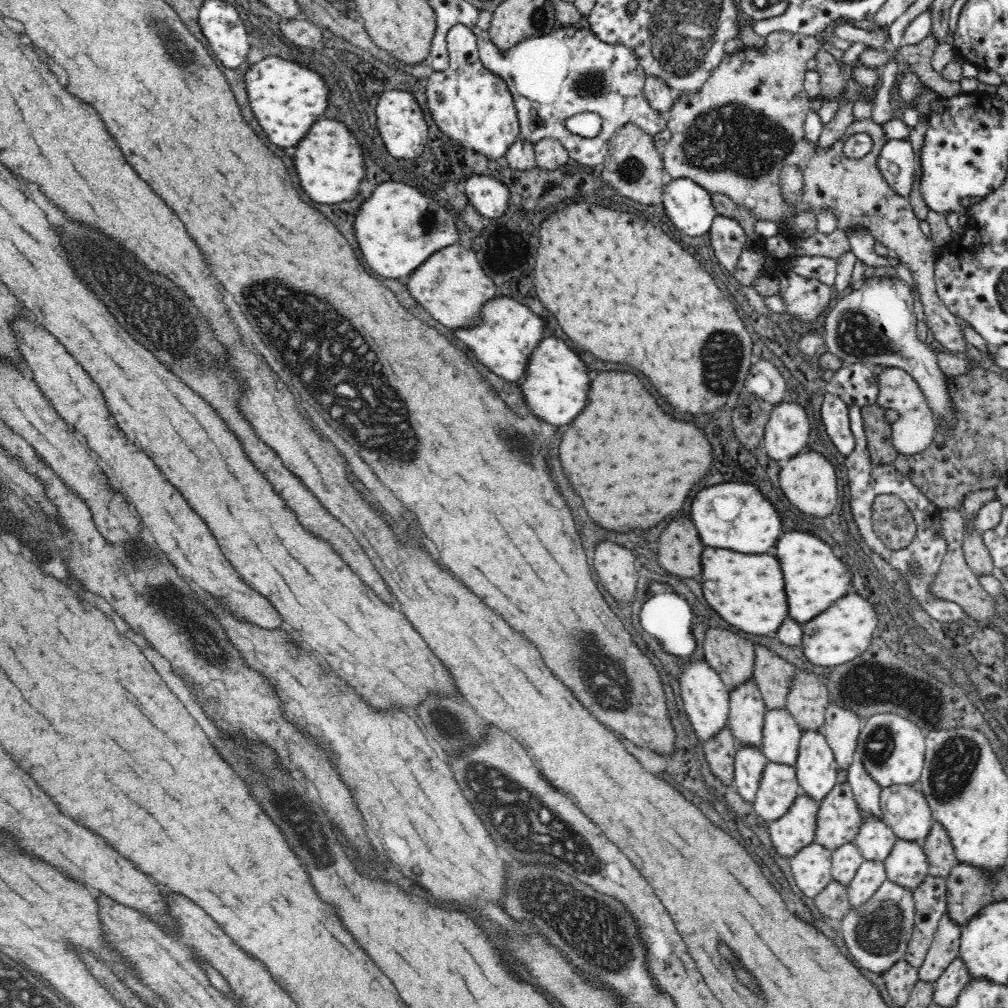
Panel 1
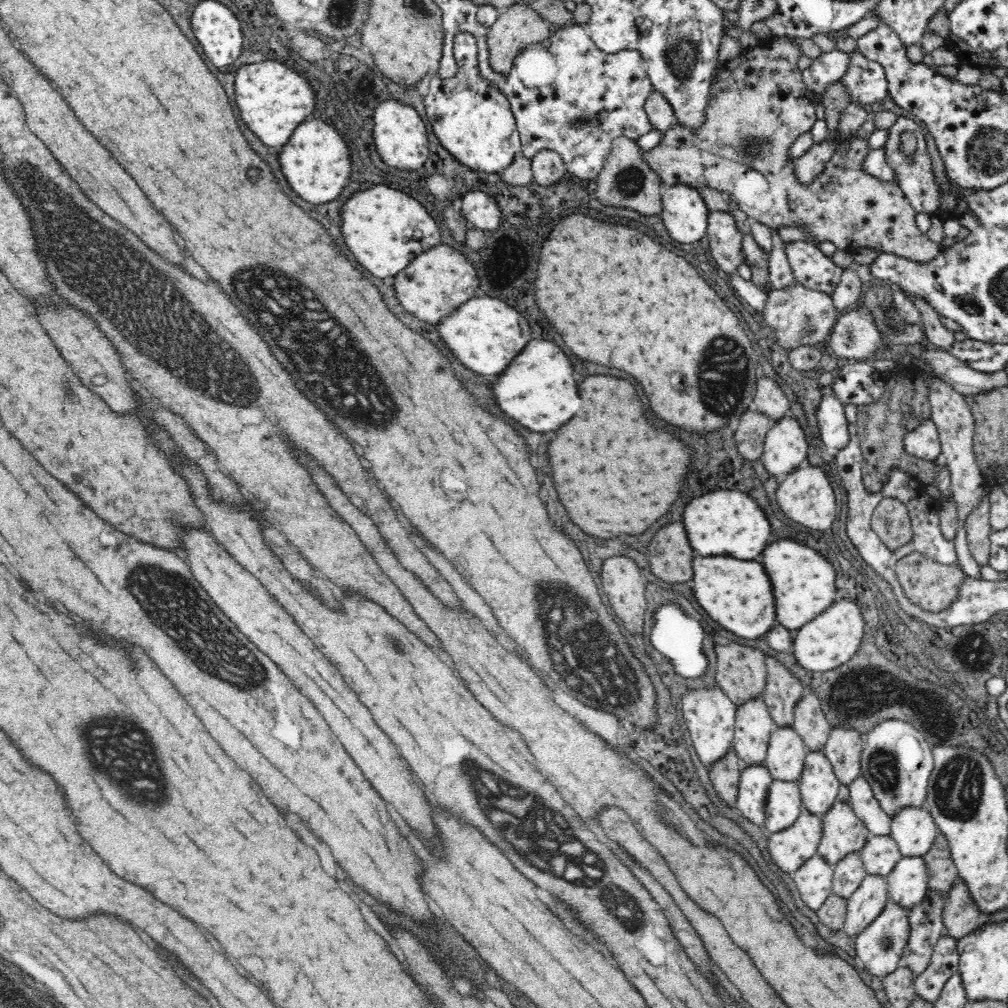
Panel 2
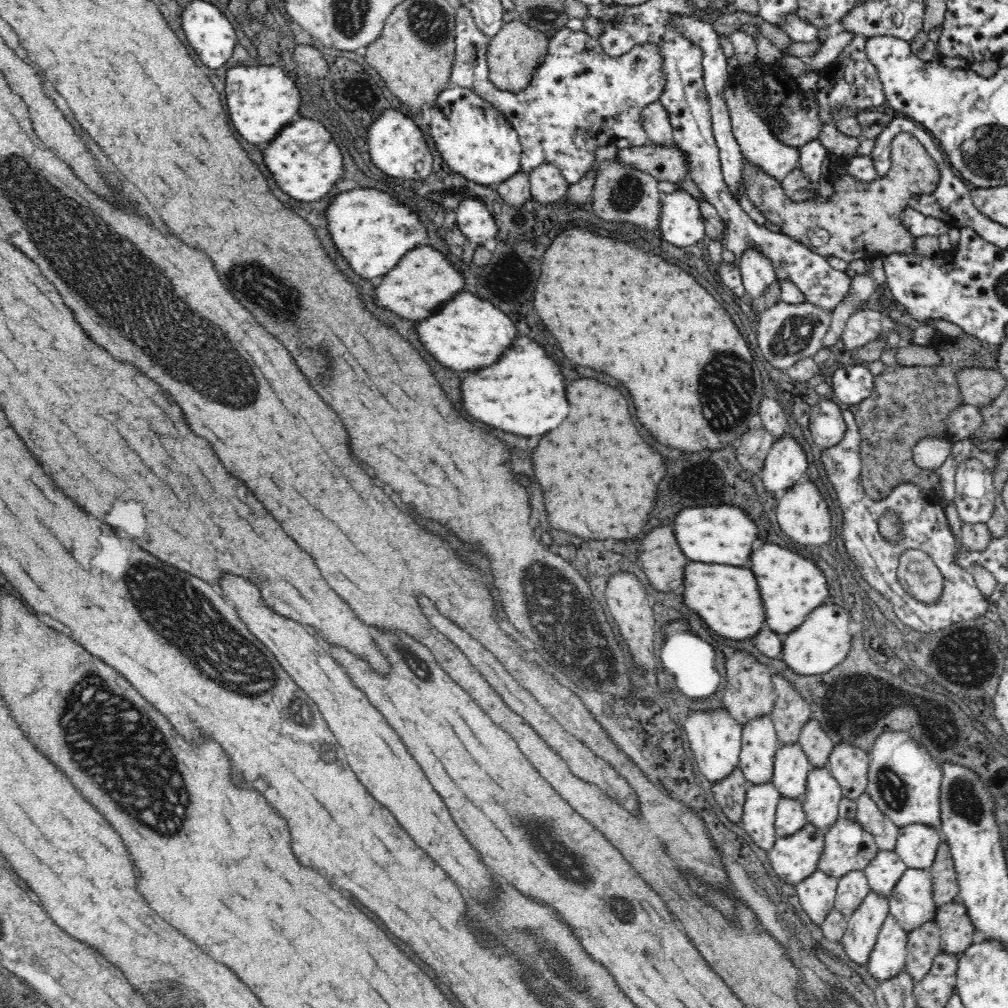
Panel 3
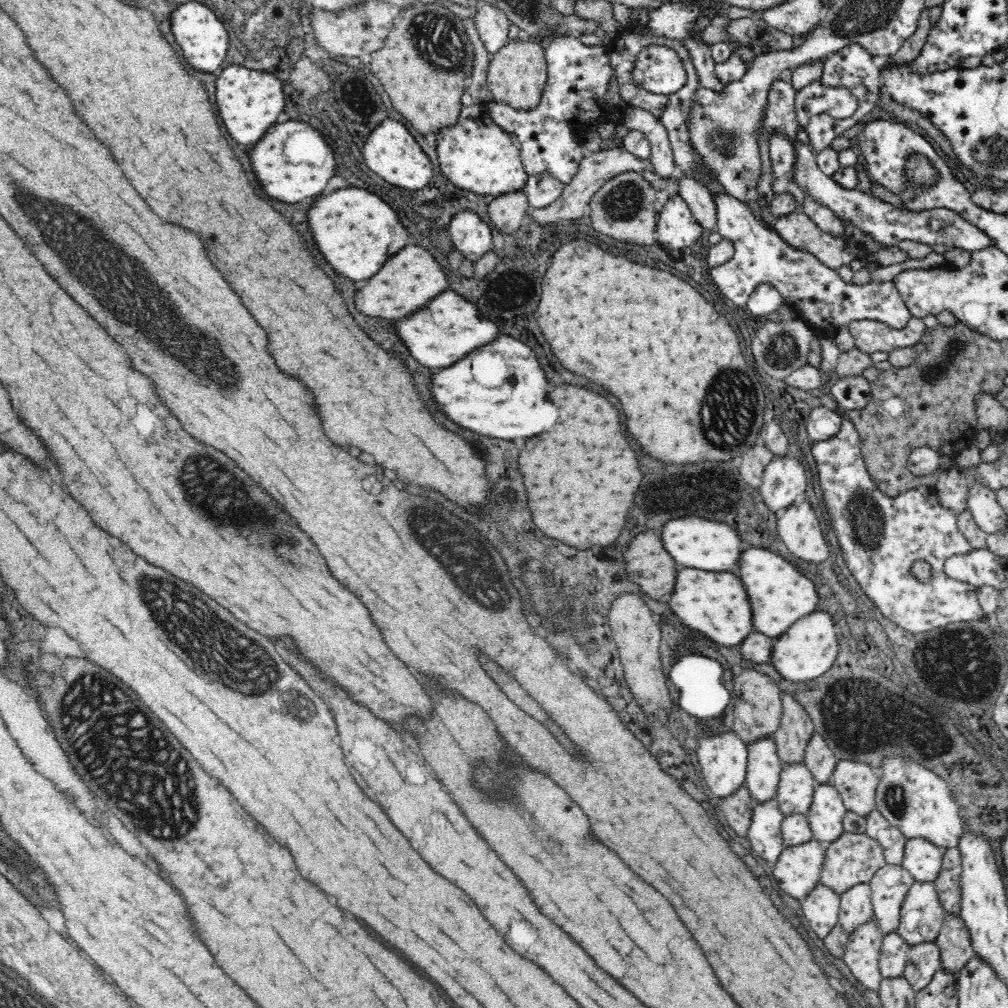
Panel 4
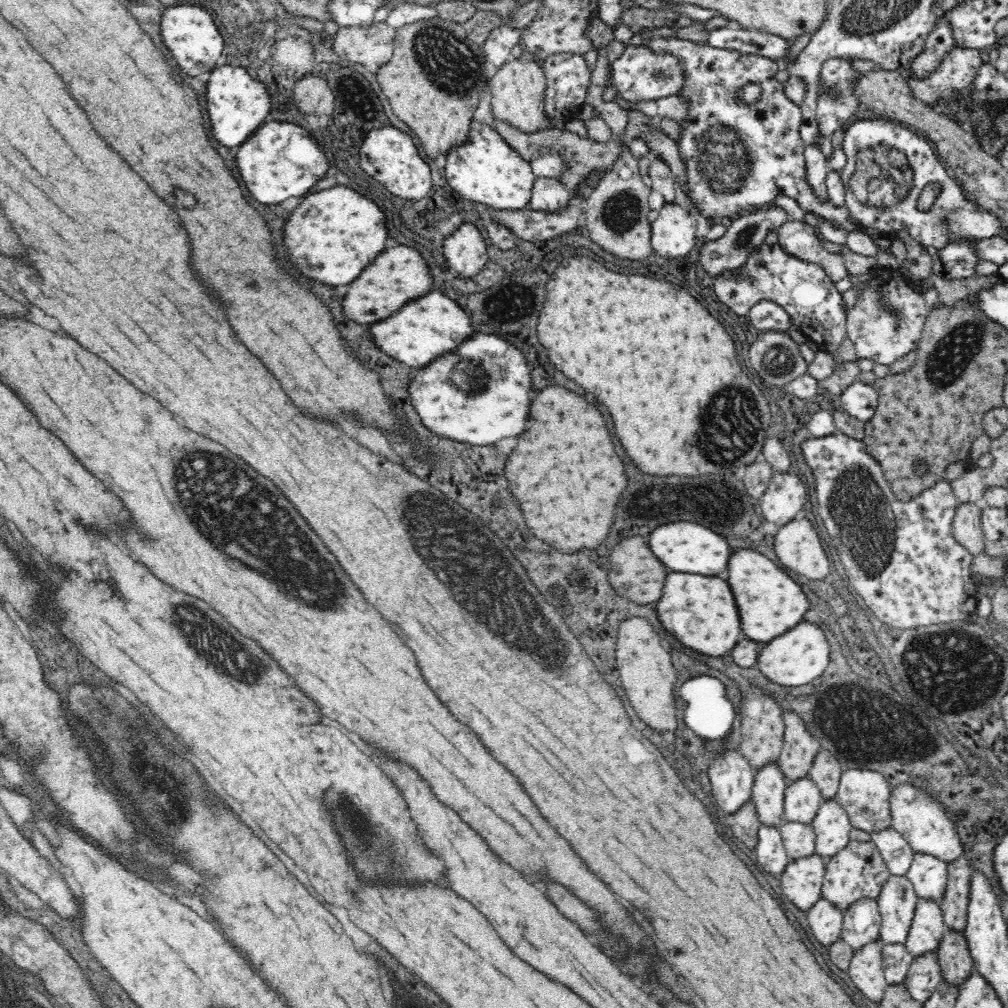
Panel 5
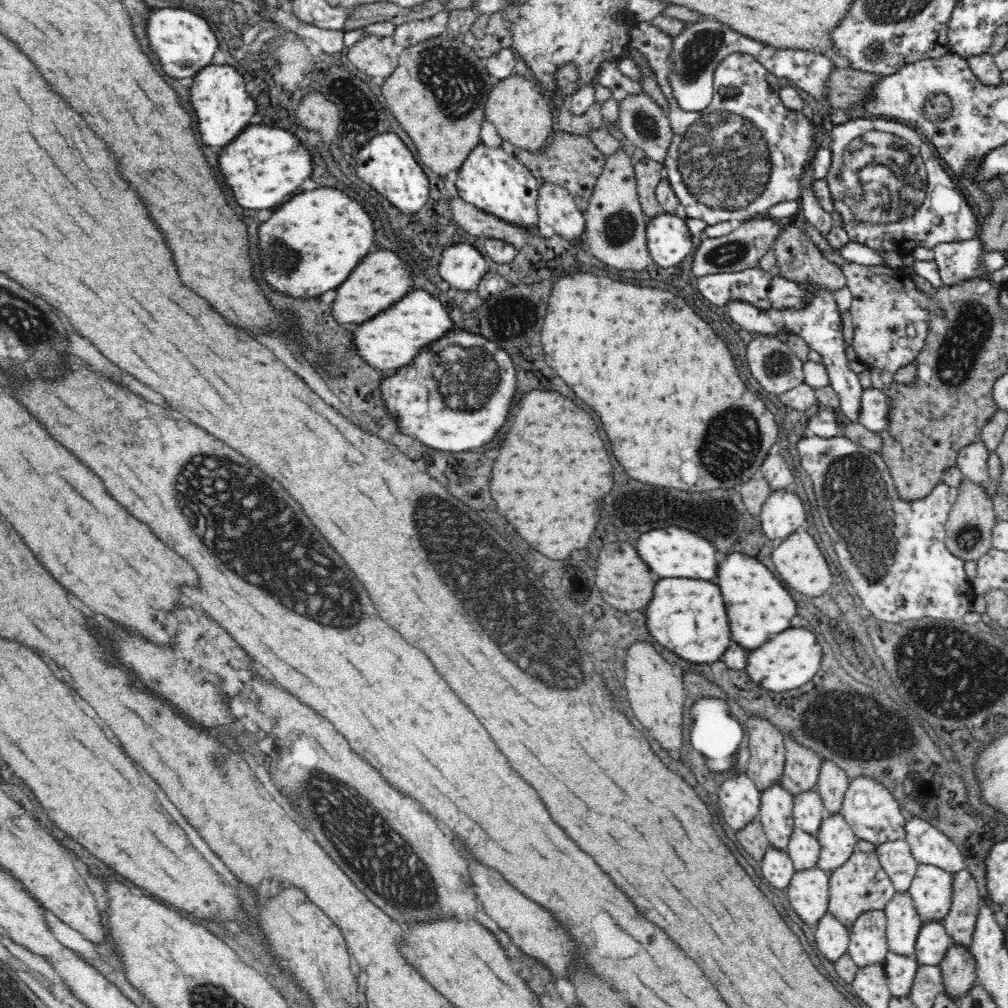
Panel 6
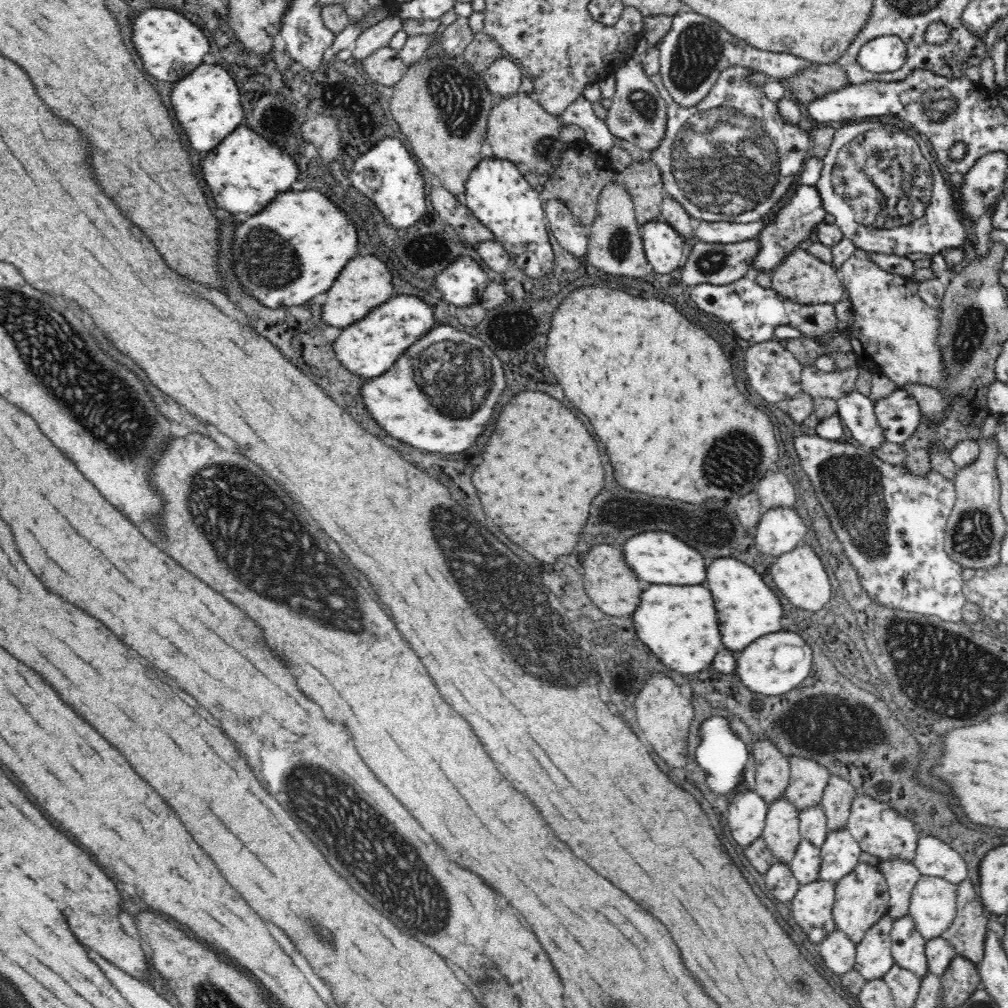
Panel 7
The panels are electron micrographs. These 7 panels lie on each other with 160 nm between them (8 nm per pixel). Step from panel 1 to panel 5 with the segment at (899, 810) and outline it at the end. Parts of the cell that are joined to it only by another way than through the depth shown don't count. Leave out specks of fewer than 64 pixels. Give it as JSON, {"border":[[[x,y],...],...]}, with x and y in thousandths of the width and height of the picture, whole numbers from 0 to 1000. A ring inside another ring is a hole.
{"border":[[[908,847],[899,867],[912,892],[935,895],[939,881],[939,857],[921,847]]]}

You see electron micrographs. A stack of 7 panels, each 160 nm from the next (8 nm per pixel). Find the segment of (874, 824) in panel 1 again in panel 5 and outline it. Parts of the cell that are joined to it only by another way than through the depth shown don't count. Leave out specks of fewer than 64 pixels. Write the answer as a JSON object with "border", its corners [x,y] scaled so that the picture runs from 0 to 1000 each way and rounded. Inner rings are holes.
{"border":[[[884,869],[871,888],[874,905],[873,932],[877,937],[898,937],[907,915],[912,891],[898,869]]]}

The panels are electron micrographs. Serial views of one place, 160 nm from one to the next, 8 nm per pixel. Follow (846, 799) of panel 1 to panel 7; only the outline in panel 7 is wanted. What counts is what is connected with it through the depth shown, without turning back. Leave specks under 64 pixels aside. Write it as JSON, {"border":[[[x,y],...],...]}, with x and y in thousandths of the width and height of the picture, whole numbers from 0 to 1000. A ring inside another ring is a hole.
{"border":[[[851,857],[843,867],[828,877],[828,896],[826,911],[833,924],[850,938],[859,925],[882,904],[882,883],[876,867],[871,860],[861,857]]]}

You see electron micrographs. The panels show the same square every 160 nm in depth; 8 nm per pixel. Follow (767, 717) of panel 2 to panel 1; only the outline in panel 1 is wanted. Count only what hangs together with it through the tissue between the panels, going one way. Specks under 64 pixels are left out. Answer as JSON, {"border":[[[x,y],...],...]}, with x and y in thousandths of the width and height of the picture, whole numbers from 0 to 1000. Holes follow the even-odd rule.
{"border":[[[748,675],[731,681],[724,688],[722,720],[734,740],[755,744],[761,700]]]}

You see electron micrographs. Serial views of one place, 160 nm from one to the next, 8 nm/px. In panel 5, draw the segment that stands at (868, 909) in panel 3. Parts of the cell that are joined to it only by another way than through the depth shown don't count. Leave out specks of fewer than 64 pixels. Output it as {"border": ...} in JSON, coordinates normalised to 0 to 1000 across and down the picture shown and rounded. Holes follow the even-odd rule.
{"border":[[[874,932],[850,942],[840,962],[845,974],[863,993],[872,996],[881,978],[874,948],[877,935]]]}

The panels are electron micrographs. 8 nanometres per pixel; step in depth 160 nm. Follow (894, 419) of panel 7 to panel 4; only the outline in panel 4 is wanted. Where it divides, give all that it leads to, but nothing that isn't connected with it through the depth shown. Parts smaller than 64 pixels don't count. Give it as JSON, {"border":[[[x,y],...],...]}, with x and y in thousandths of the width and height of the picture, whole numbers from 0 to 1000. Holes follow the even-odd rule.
{"border":[[[843,373],[824,378],[826,397],[835,408],[855,407],[865,397],[864,381],[856,373]]]}

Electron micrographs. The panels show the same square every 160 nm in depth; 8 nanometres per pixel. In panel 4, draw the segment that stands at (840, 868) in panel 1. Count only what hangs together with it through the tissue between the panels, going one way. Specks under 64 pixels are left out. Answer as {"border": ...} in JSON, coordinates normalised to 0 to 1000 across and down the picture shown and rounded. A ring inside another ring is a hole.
{"border":[[[861,876],[850,877],[834,889],[832,916],[841,929],[852,919],[867,913],[864,879]]]}

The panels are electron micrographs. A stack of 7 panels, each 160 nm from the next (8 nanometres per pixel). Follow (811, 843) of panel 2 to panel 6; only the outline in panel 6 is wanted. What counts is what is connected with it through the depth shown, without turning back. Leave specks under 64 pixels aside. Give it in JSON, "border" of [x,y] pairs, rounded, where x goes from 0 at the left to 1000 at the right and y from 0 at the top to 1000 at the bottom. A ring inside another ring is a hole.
{"border":[[[810,860],[789,864],[786,877],[782,879],[784,899],[805,921],[822,905],[822,875],[823,865]]]}

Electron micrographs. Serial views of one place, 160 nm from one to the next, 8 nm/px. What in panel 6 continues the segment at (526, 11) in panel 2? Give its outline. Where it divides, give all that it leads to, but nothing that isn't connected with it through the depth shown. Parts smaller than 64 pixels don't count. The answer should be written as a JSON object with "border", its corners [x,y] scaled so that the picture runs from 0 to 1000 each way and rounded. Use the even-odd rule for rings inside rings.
{"border":[[[512,73],[501,77],[485,91],[481,105],[481,119],[491,125],[499,139],[526,152],[539,150],[551,131],[550,115],[537,91],[536,83],[532,79],[524,80]]]}

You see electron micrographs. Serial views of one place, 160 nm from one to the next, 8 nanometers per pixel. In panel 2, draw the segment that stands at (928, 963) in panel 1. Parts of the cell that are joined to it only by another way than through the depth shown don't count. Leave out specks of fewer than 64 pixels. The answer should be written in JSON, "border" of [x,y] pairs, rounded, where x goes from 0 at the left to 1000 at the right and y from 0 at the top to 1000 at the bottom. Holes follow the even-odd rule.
{"border":[[[937,928],[927,937],[923,956],[919,962],[908,967],[907,980],[910,989],[926,996],[931,992],[938,974],[951,962],[949,934]]]}

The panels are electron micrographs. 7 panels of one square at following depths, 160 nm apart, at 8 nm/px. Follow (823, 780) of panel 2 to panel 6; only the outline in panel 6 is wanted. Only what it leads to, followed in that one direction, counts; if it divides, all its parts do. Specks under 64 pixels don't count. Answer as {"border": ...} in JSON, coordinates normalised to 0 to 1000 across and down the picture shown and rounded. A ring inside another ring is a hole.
{"border":[[[833,807],[821,809],[813,818],[810,830],[814,839],[811,860],[819,865],[835,861],[848,846],[851,834]]]}

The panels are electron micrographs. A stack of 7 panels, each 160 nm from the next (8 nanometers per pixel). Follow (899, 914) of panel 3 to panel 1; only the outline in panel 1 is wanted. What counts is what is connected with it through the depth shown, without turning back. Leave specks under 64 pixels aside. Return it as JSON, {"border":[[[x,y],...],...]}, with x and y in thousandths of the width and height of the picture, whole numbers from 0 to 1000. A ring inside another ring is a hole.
{"border":[[[890,832],[886,841],[878,855],[880,873],[907,885],[922,869],[921,853],[915,838]]]}

